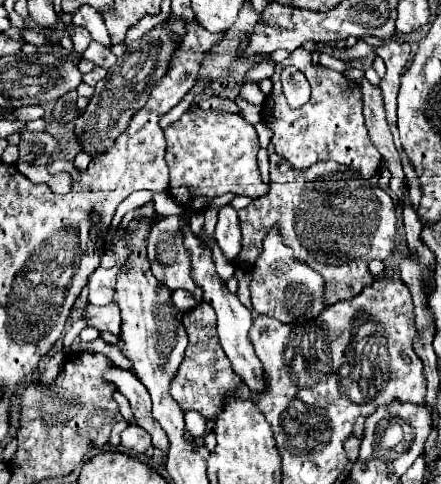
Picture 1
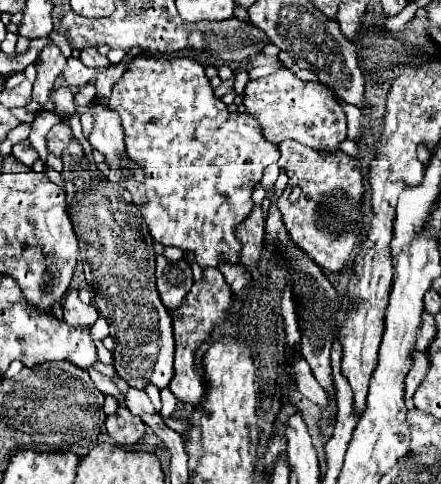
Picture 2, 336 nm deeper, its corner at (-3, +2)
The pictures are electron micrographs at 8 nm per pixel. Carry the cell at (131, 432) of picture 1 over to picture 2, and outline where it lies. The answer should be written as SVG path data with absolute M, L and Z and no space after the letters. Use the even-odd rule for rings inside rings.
M120 408L116 416L106 418L106 430L118 444L136 444L144 438L146 426L128 408Z

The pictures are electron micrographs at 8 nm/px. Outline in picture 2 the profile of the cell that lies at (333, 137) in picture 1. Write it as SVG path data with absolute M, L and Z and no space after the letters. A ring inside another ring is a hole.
M290 68L278 70L276 74L252 80L246 84L246 96L244 96L244 106L246 112L252 114L264 128L264 136L274 142L280 144L282 140L296 140L312 150L316 150L318 154L338 154L338 146L340 142L346 140L346 112L342 110L334 90L322 82L304 82L300 80Z

